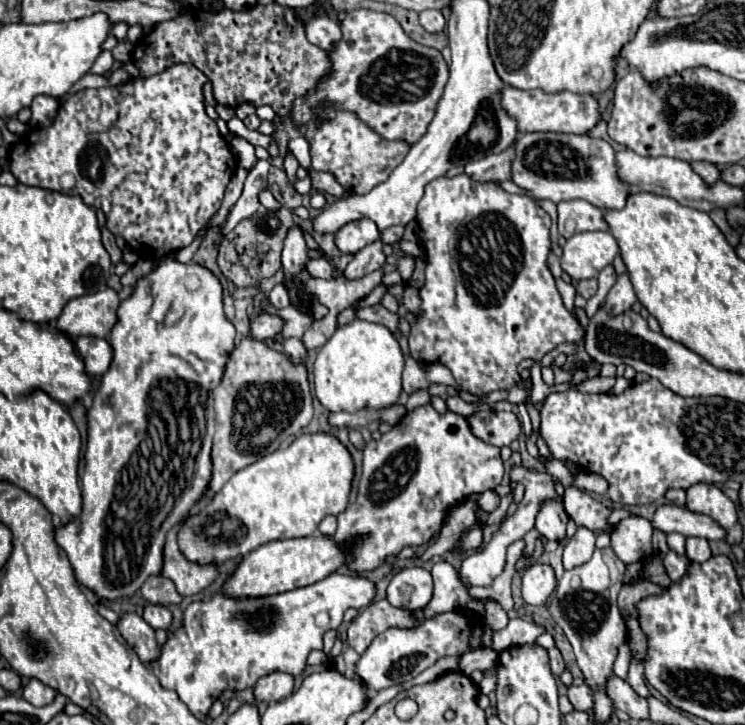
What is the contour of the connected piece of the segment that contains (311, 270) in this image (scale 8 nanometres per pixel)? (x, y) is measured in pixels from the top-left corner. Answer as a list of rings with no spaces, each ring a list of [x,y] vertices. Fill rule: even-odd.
[[[320,258],[320,260],[310,260],[308,262],[308,274],[312,278],[324,278],[324,280],[330,280],[332,278],[332,266],[326,258]]]

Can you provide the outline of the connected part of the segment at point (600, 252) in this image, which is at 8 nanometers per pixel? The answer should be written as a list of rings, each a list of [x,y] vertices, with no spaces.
[[[580,232],[564,246],[562,270],[576,282],[596,278],[602,268],[612,264],[616,254],[618,242],[610,232]]]

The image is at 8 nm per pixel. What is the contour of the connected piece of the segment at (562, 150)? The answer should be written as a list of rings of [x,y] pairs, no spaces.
[[[522,134],[516,142],[512,180],[534,198],[546,198],[554,204],[578,198],[602,210],[620,210],[632,194],[632,186],[618,176],[614,148],[606,140],[590,138],[588,134]]]

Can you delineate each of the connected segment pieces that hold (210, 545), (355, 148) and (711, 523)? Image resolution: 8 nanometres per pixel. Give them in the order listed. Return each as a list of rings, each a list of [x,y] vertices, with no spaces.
[[[302,434],[286,450],[276,450],[236,472],[202,514],[186,520],[178,534],[182,552],[198,564],[222,564],[272,540],[310,536],[322,518],[348,508],[352,478],[352,456],[336,436]]]
[[[312,106],[312,120],[302,128],[310,144],[312,168],[330,172],[348,194],[368,194],[374,186],[384,182],[390,172],[404,160],[410,144],[404,140],[386,140],[376,134],[356,112],[340,110],[334,106]]]
[[[664,504],[656,510],[652,526],[670,534],[678,532],[682,536],[700,536],[706,540],[724,540],[726,530],[706,514],[696,514],[686,508]]]

